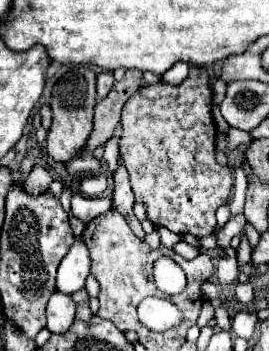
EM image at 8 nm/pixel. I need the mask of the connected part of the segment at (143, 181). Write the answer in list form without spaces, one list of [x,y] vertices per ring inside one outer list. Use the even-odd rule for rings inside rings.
[[[191,67],[189,71],[189,77],[181,83],[181,85],[169,85],[169,83],[155,83],[155,85],[143,85],[123,107],[123,115],[121,115],[121,127],[123,127],[123,135],[119,139],[119,153],[121,153],[121,161],[123,165],[127,167],[129,171],[129,177],[131,177],[131,187],[133,187],[133,193],[135,193],[135,199],[139,203],[145,203],[147,209],[149,209],[149,221],[153,225],[159,225],[159,227],[167,227],[169,231],[173,233],[191,233],[195,237],[203,237],[203,235],[211,235],[215,231],[215,211],[217,207],[225,205],[229,201],[232,189],[233,189],[233,170],[229,169],[227,165],[219,165],[215,161],[215,139],[217,139],[217,129],[213,125],[213,117],[211,117],[211,101],[213,101],[213,91],[209,87],[209,75],[205,69],[201,67]]]

